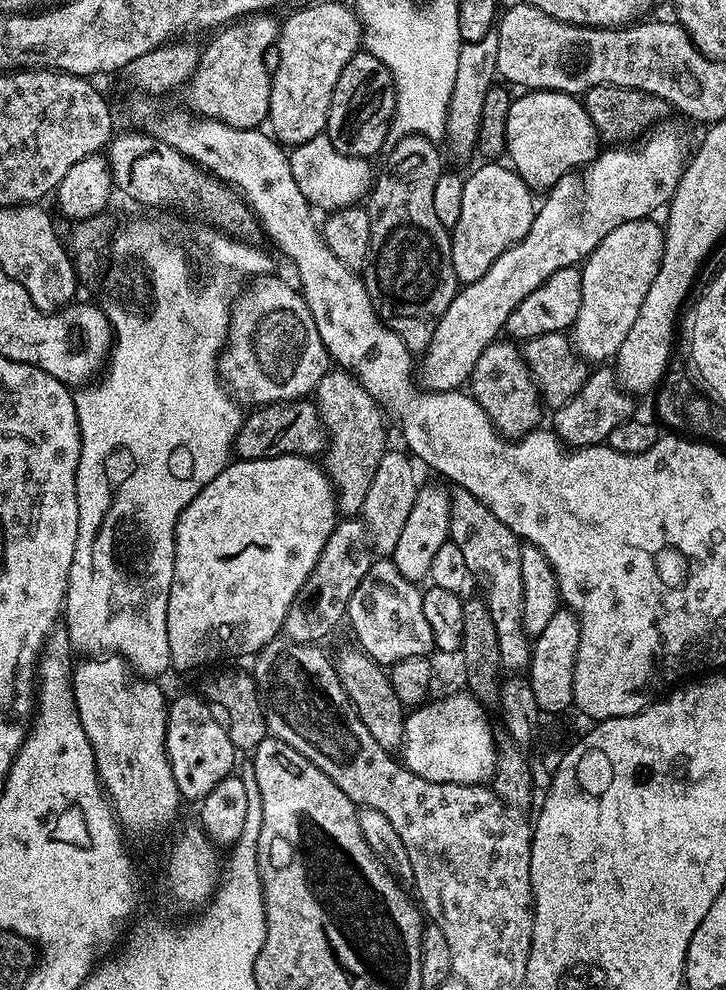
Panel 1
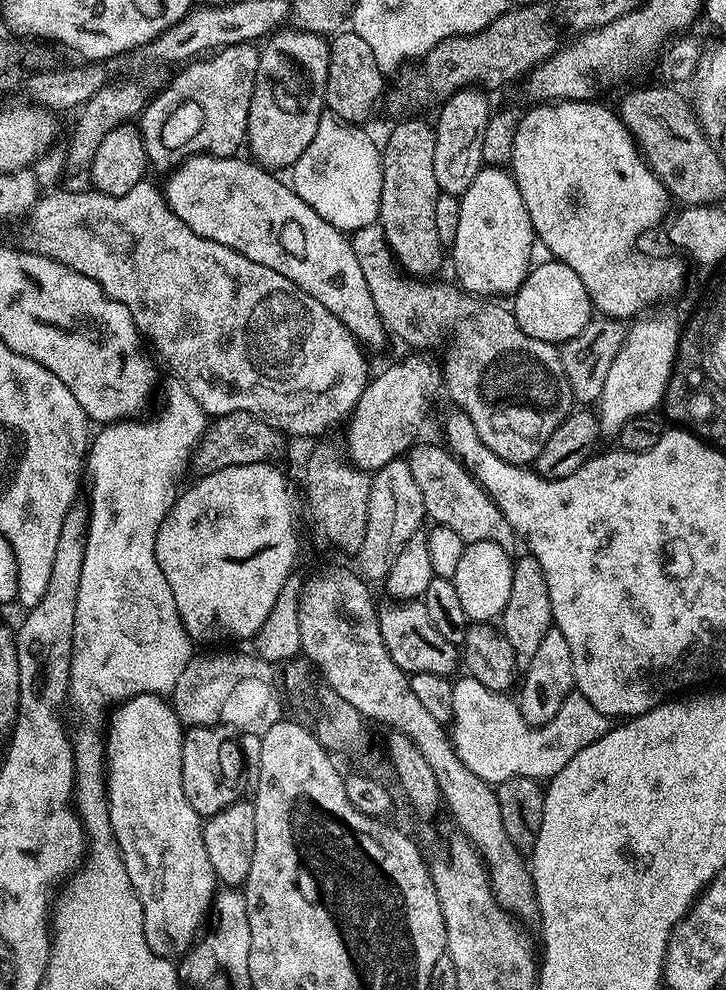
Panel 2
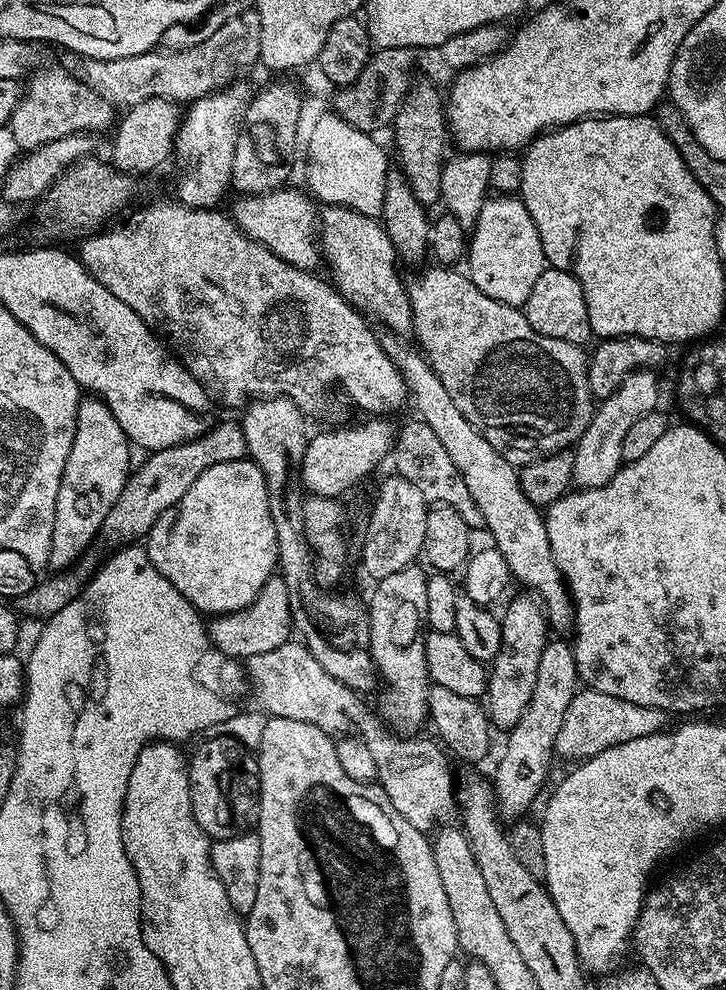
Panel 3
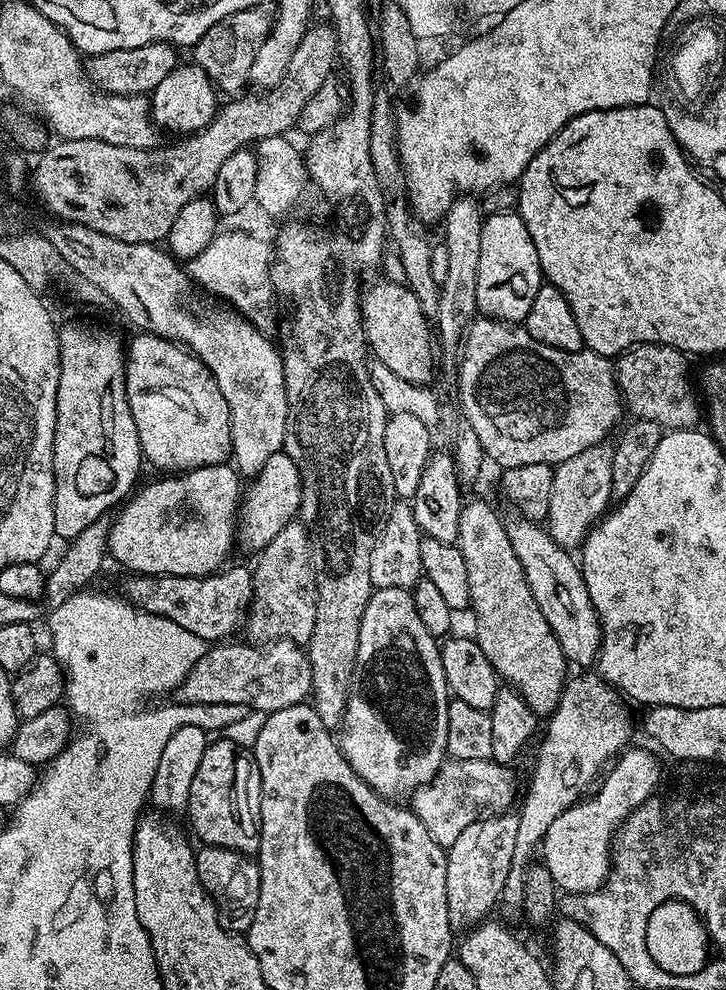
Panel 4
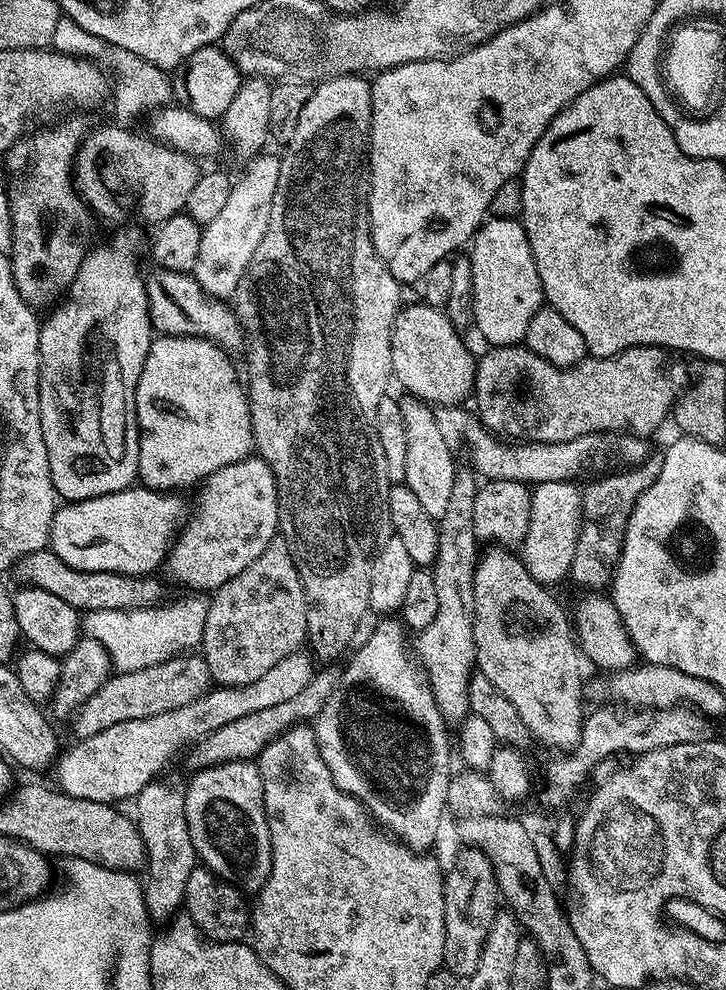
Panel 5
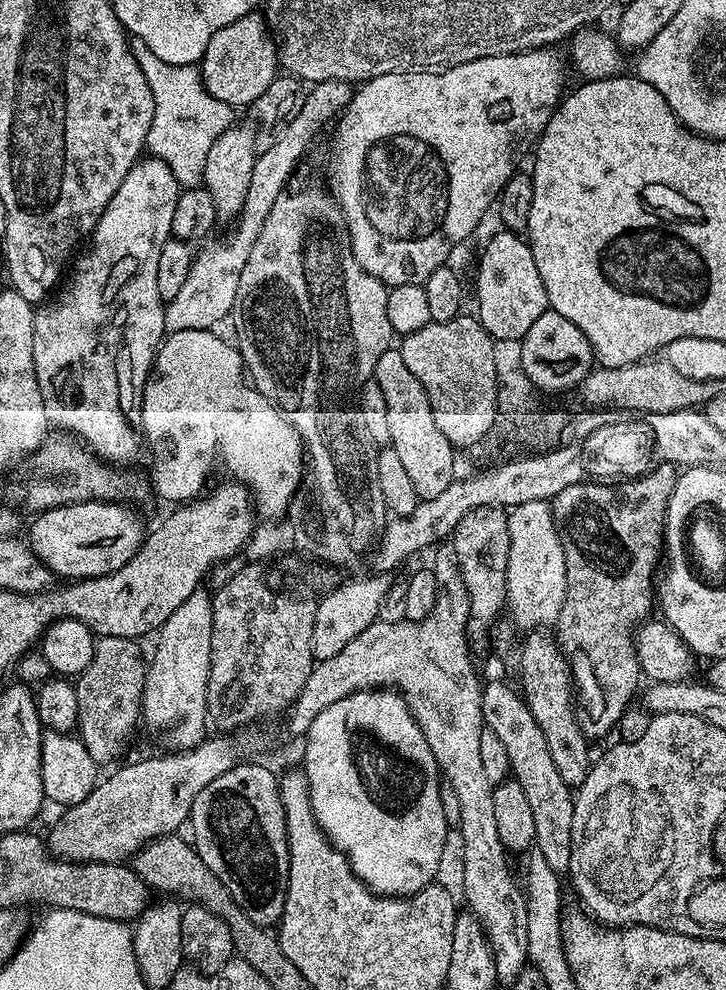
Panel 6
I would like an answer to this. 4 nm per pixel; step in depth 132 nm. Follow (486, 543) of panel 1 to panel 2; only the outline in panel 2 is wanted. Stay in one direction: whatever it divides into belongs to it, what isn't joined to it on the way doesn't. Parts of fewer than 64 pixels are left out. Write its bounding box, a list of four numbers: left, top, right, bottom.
[407,442,518,550]

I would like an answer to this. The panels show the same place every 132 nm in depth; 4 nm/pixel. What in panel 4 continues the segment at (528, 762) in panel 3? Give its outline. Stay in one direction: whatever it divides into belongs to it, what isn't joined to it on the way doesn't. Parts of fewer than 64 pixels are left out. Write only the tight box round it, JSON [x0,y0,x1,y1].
[446,810,518,932]

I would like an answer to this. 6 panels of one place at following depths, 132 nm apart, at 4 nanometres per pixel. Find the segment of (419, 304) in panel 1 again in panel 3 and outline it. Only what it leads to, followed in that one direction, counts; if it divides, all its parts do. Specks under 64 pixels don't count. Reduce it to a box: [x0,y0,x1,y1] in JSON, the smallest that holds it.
[390,82,449,206]

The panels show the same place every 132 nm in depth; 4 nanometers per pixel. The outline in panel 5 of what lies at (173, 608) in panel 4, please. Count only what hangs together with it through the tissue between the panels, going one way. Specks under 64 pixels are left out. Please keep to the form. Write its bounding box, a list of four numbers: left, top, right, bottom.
[14,547,165,614]

